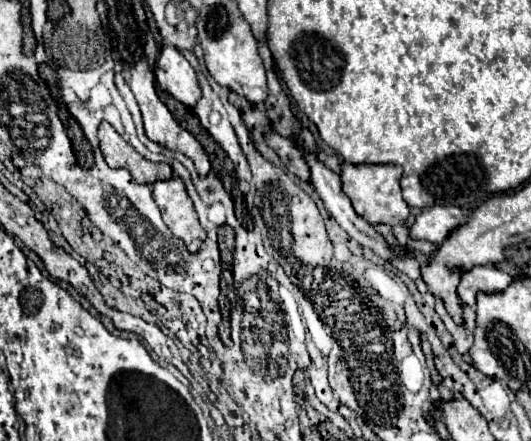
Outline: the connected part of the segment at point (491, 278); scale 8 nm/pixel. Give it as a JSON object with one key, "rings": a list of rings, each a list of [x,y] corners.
{"rings":[[[477,266],[461,276],[457,292],[461,302],[475,310],[475,294],[479,294],[479,290],[483,290],[485,294],[497,294],[511,286],[513,280],[515,280],[513,276],[501,272],[495,266]]]}

